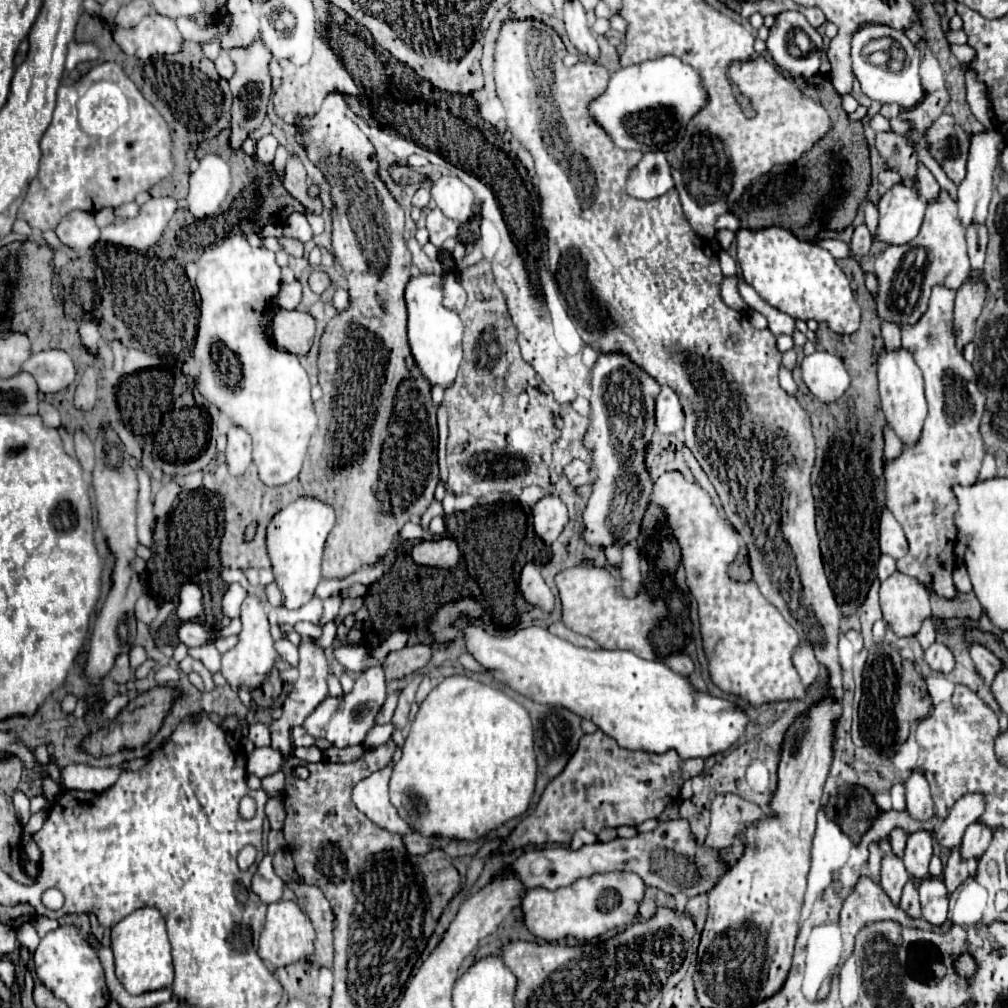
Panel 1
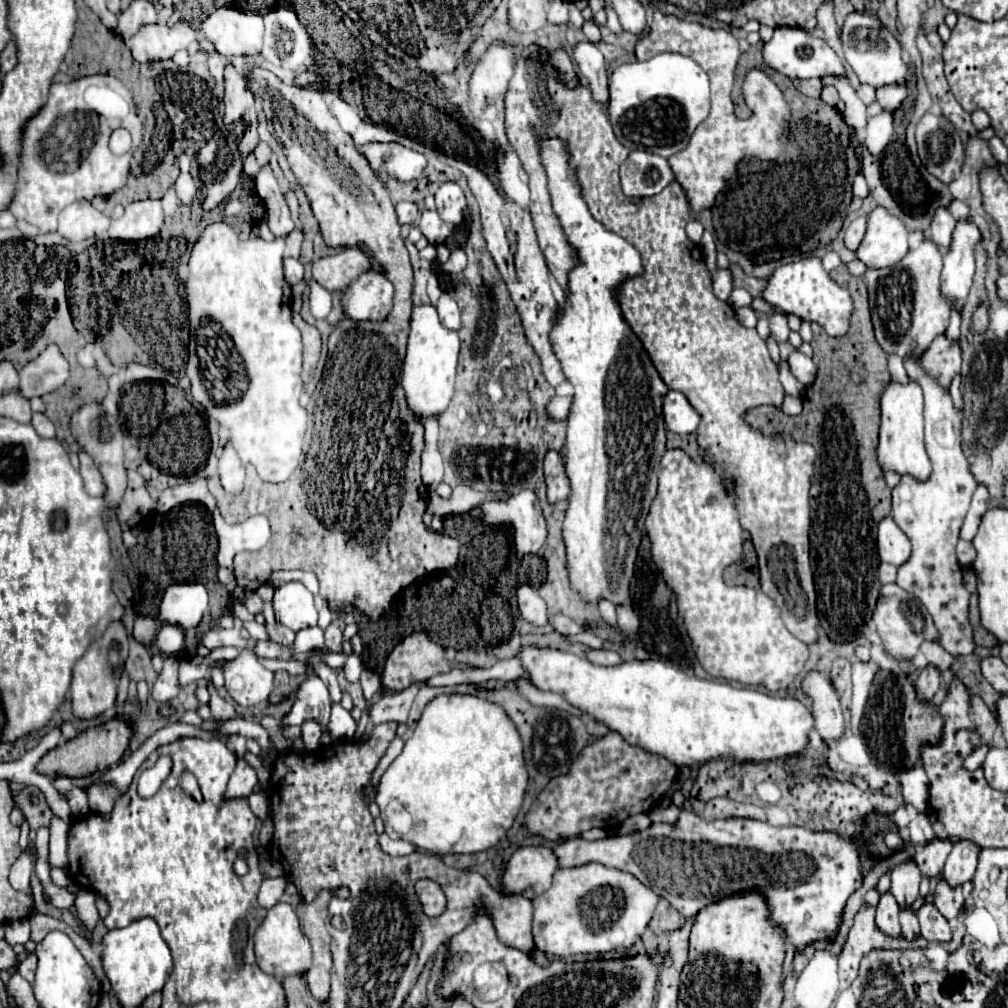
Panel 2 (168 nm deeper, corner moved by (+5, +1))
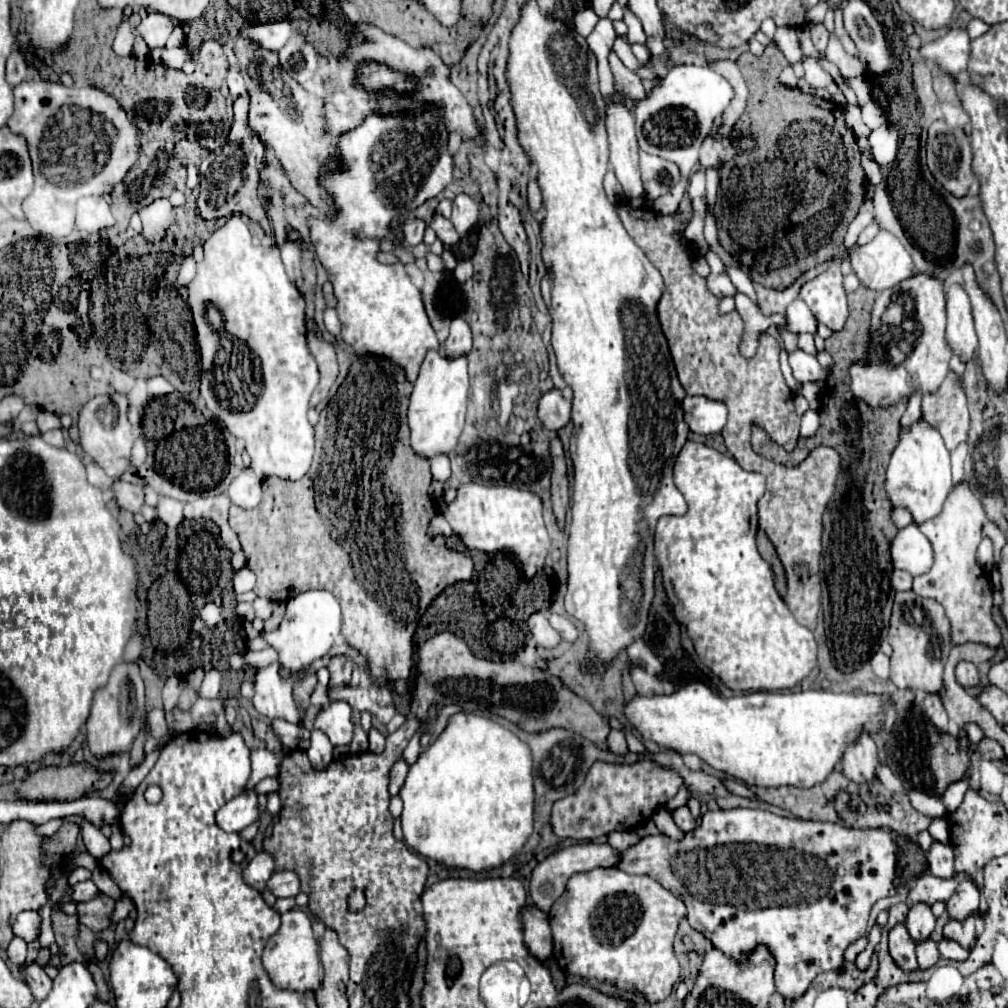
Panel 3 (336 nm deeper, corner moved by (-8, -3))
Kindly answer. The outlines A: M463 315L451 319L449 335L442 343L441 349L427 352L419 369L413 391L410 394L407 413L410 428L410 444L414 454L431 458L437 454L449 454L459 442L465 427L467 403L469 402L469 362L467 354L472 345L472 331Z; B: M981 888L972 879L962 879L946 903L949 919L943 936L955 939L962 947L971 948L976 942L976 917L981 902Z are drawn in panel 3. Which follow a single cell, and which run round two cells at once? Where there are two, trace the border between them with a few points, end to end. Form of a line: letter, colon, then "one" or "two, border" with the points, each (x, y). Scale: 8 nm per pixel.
A: two, border (441, 349), (451, 357), (458, 354), (466, 354)
B: two, border (977, 914), (973, 913), (961, 919), (949, 918)

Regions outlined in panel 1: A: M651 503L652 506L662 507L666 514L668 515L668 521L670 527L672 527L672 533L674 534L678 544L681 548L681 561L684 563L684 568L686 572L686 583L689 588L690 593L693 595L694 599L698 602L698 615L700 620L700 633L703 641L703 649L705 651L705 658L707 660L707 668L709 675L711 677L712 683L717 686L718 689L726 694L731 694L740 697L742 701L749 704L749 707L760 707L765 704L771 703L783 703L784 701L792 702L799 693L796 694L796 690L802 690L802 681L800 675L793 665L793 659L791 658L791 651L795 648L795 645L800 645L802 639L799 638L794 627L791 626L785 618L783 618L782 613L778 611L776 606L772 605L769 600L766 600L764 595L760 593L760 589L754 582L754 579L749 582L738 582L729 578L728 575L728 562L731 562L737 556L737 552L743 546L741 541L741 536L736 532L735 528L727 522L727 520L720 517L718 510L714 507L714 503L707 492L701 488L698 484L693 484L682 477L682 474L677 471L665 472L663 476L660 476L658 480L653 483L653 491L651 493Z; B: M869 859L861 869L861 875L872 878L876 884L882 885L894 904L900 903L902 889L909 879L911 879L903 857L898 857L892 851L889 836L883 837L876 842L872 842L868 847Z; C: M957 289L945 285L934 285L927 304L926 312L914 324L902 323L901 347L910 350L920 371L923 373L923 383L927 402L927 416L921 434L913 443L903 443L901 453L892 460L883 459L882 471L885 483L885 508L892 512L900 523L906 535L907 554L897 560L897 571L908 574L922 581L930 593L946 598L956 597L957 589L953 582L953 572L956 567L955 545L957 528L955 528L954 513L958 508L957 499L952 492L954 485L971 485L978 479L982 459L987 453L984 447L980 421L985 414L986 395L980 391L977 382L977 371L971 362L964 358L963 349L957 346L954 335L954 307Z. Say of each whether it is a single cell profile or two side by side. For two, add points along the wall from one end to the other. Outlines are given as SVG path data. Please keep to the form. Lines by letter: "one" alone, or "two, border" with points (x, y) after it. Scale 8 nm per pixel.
A: one
B: two, border (877, 843), (882, 855), (880, 858), (879, 883)
C: one

